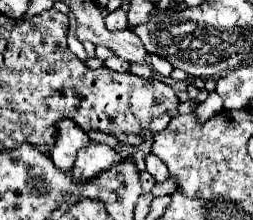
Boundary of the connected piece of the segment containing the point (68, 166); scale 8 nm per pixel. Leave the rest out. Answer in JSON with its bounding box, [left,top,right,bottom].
[50,120,90,172]

